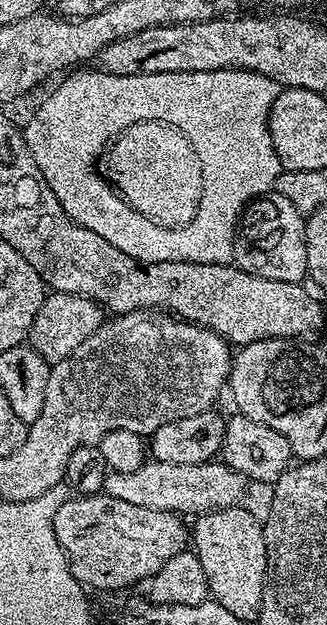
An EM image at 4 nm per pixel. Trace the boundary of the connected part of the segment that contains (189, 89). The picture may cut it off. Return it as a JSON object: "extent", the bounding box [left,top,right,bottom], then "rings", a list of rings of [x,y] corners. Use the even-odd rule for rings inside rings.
{"extent":[23,69,282,263],"rings":[[[76,69],[64,77],[69,79],[53,89],[36,119],[23,128],[34,161],[38,161],[38,169],[42,169],[62,209],[75,223],[98,233],[98,237],[106,237],[110,245],[140,263],[228,263],[244,208],[253,199],[271,192],[282,170],[268,128],[268,114],[281,86],[258,72],[240,70],[132,76],[109,75],[101,69],[84,70],[88,69]],[[144,115],[164,115],[164,119],[180,123],[192,135],[203,159],[206,191],[203,208],[199,218],[184,229],[156,230],[143,213],[121,205],[113,198],[109,186],[92,175],[92,155],[96,155],[100,143],[116,127],[124,127],[124,123]]]}

